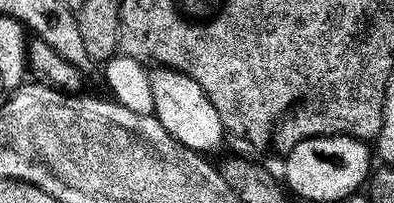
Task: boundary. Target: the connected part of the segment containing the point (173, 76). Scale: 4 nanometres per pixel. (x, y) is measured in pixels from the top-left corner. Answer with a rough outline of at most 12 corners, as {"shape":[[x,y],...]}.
{"shape":[[186,73],[149,74],[153,113],[186,149],[227,137],[219,111]]}

